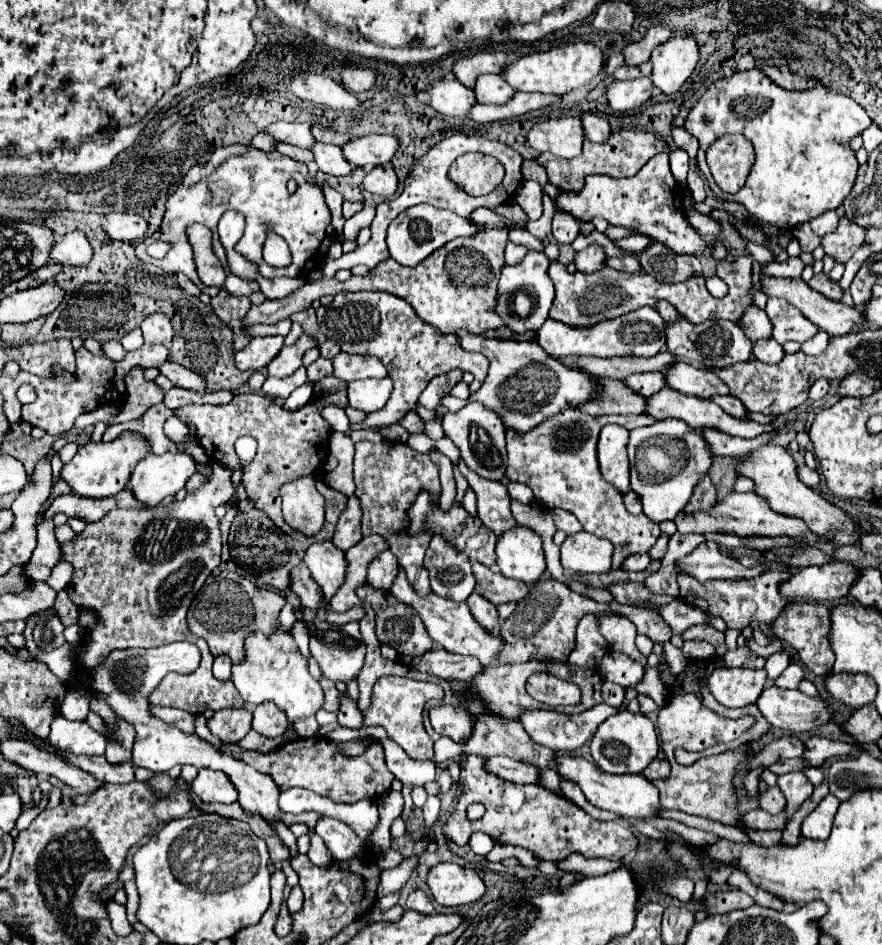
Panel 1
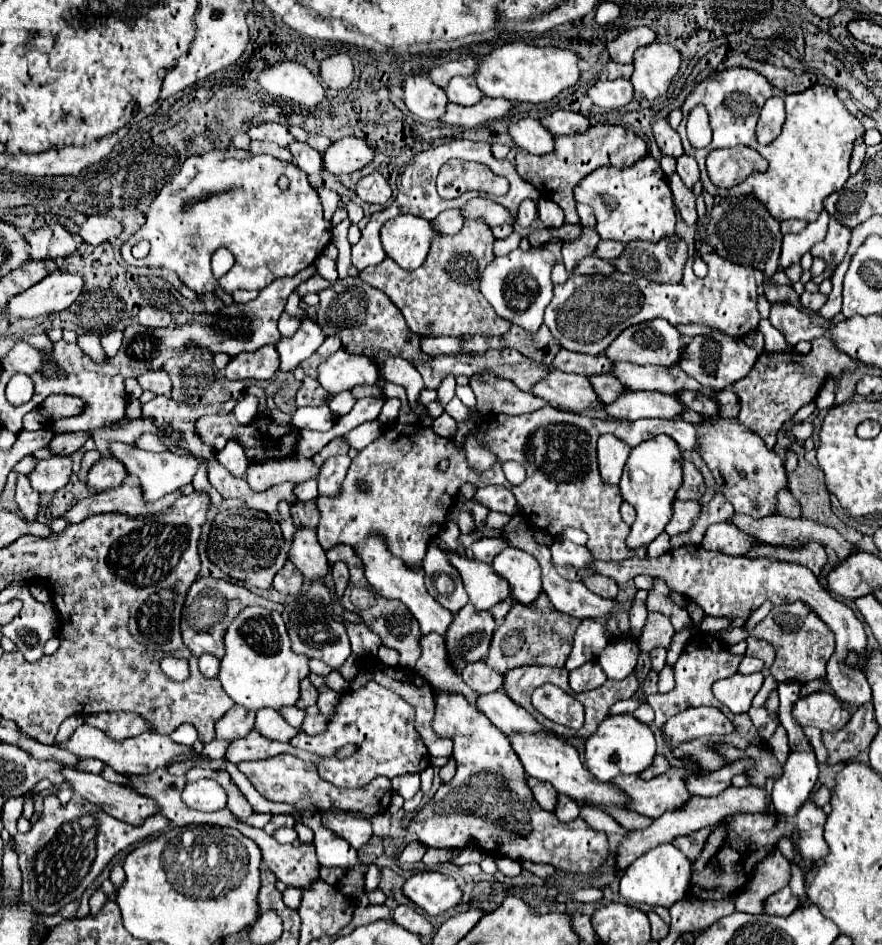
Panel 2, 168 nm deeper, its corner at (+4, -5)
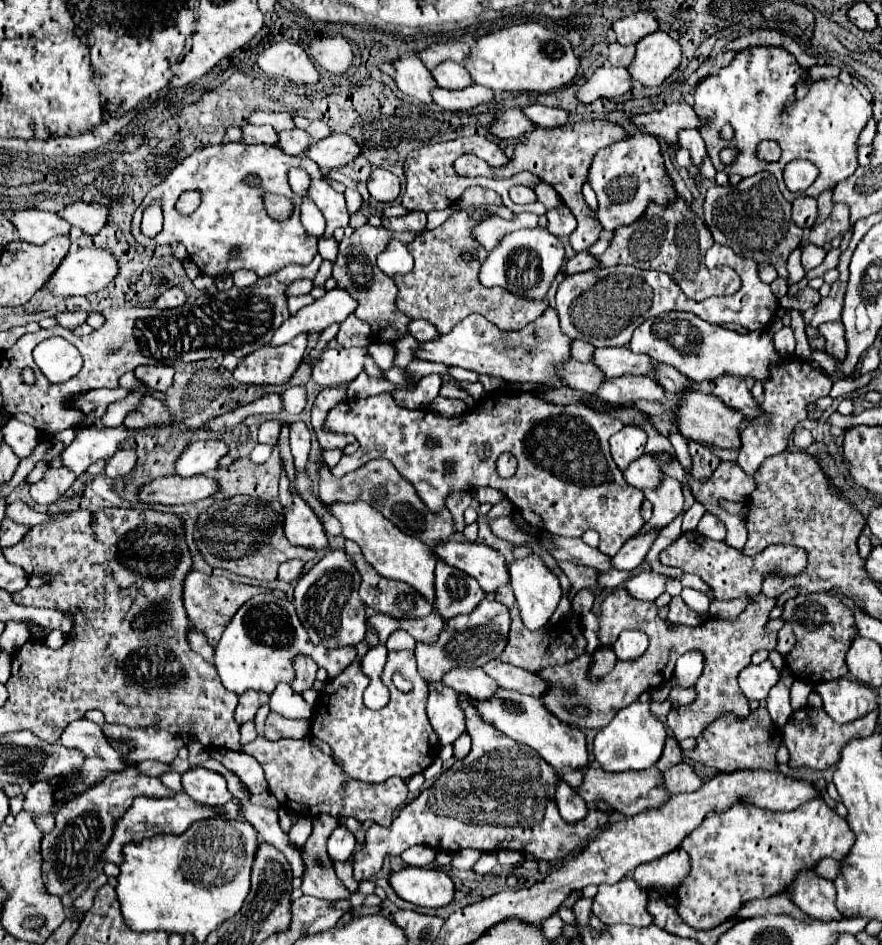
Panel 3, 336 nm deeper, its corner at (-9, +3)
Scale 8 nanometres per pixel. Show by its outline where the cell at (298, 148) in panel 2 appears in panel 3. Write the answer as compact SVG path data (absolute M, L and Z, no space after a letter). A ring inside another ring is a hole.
M294 128L294 130L286 130L286 132L280 132L280 142L278 142L278 148L282 148L286 154L292 154L292 156L302 156L306 154L306 150L310 148L310 136L300 130L300 128Z

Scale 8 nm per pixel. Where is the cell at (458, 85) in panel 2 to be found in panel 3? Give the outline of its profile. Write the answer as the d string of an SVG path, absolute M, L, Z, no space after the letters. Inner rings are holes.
M442 62L440 66L436 66L432 70L434 80L438 82L440 88L446 90L462 90L464 86L472 86L474 80L470 78L470 74L466 74L466 68L462 64L456 62Z

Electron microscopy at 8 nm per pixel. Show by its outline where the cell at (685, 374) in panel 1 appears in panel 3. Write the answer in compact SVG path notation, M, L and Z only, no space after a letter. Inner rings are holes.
M596 348L594 364L606 374L606 378L618 378L622 374L650 376L656 370L656 362L646 354L634 354L630 348Z

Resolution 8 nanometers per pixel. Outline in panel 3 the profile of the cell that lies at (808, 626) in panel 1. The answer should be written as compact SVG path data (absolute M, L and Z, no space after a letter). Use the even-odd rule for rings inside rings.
M802 592L796 598L790 598L784 602L782 618L786 624L792 626L796 644L786 654L786 668L792 672L796 680L808 682L816 686L818 682L826 680L838 680L848 674L848 666L844 662L844 656L850 646L850 638L858 632L854 626L852 612L834 596L818 592Z

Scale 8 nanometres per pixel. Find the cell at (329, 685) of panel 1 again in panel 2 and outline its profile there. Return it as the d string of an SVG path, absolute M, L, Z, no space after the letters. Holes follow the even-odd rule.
M303 678L301 680L301 696L299 696L299 700L297 700L297 708L307 708L307 706L313 706L313 704L317 704L317 690L313 688L313 684L309 682L309 678Z

